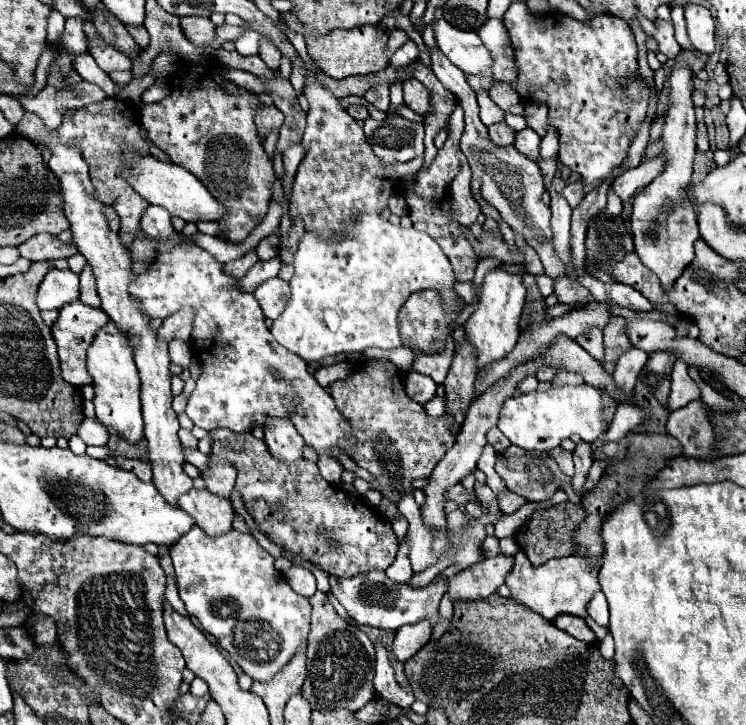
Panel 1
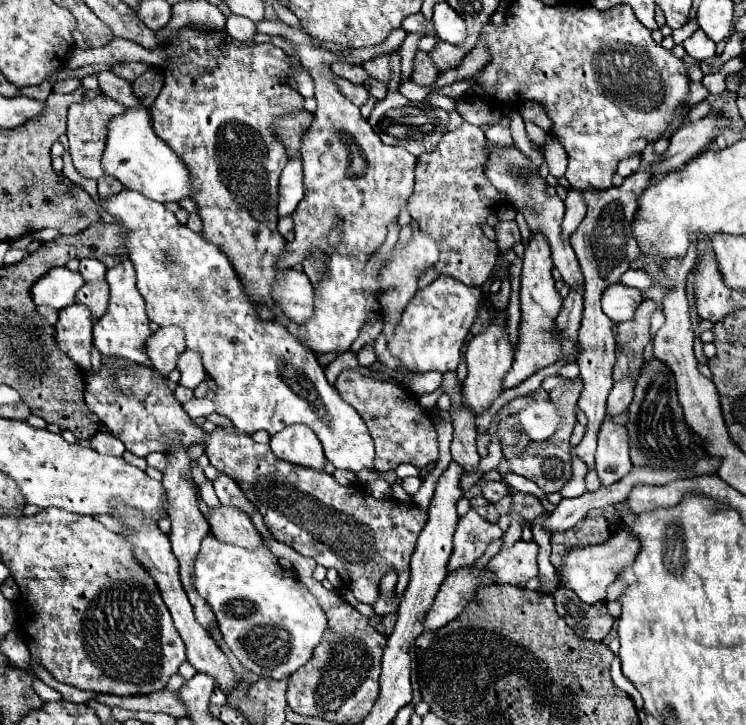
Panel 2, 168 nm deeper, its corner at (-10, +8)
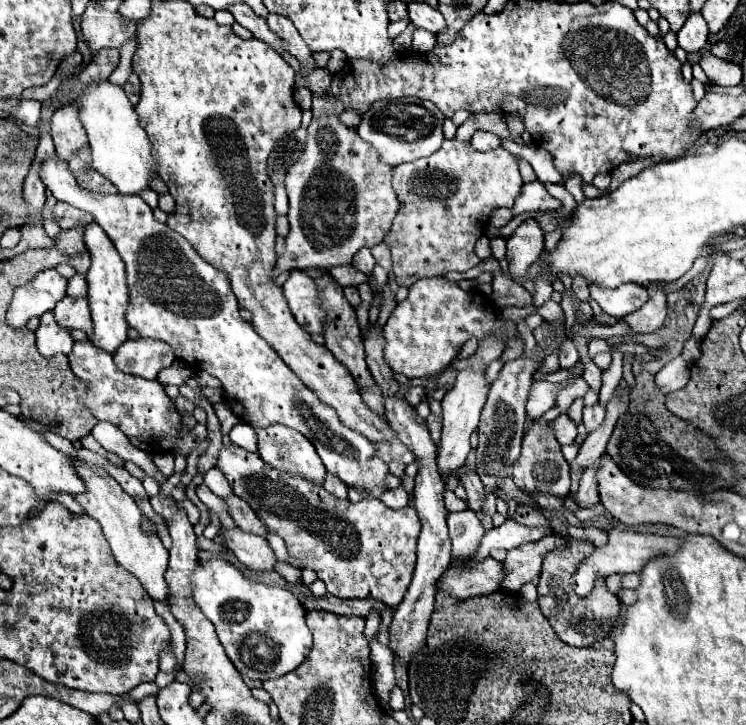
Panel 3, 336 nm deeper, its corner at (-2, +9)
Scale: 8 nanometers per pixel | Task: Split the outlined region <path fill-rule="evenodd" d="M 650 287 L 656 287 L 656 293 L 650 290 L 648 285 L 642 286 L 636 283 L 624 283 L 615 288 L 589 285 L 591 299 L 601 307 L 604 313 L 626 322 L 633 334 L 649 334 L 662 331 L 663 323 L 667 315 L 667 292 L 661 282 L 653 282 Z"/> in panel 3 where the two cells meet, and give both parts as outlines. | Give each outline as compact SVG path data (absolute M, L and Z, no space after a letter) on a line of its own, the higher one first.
M624 283L615 288L589 285L591 299L601 307L604 313L623 320L629 313L637 311L646 303L650 289L648 285L642 286L636 283Z
M653 282L650 287L656 287L656 293L650 290L649 297L634 313L629 313L623 318L633 334L649 334L662 331L667 315L667 292L661 282Z

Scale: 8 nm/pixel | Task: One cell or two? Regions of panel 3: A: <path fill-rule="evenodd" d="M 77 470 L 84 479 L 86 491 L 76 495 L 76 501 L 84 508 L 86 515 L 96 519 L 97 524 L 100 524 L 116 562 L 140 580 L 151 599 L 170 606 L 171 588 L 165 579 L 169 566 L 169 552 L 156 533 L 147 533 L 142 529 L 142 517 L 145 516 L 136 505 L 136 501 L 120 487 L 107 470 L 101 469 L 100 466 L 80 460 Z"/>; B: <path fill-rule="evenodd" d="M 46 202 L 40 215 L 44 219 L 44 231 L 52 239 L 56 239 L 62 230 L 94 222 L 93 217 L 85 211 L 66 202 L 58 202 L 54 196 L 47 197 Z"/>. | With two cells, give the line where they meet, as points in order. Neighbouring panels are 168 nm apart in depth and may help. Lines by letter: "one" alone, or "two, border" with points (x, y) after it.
A: one
B: two, border (58, 202), (52, 208), (52, 213), (55, 222), (61, 230)

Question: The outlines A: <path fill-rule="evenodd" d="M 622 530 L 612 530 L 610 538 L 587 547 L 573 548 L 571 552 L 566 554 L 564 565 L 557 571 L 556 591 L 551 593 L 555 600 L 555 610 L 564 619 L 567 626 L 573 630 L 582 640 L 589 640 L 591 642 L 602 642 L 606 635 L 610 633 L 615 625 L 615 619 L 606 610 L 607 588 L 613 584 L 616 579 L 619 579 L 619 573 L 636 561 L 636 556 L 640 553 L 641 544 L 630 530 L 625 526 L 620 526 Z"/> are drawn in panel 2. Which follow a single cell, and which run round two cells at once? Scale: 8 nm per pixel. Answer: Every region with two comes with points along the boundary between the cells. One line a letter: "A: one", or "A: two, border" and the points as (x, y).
A: two, border (558, 584), (562, 583), (569, 587), (588, 604), (603, 600), (605, 602)

